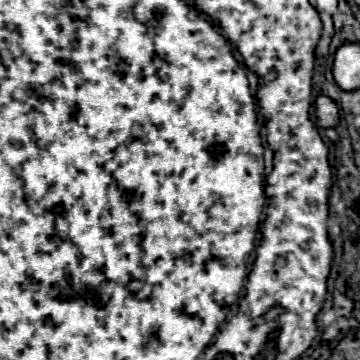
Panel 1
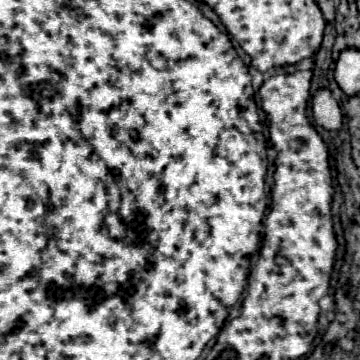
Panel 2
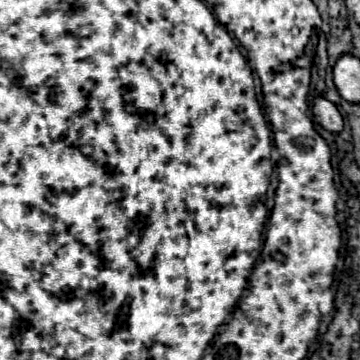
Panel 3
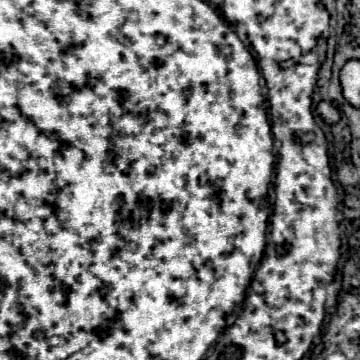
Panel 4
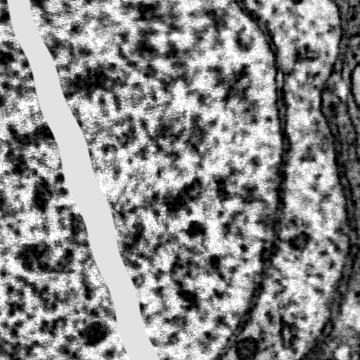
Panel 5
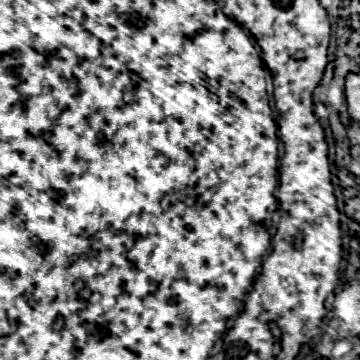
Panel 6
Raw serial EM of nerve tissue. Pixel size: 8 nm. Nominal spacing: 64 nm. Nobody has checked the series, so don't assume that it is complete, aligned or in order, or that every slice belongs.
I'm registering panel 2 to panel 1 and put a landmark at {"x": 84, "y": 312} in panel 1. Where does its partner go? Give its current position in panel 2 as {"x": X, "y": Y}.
{"x": 84, "y": 312}

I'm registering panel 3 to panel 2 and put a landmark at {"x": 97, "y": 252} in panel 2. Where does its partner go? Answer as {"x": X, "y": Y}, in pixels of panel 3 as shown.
{"x": 99, "y": 254}

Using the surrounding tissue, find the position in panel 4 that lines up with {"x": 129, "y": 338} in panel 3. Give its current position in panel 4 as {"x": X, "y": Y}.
{"x": 129, "y": 331}

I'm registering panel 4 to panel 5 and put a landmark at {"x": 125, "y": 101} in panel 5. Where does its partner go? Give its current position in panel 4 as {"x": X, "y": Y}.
{"x": 114, "y": 104}

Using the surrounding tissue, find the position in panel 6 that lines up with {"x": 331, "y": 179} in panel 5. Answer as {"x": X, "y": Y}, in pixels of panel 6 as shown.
{"x": 323, "y": 181}

